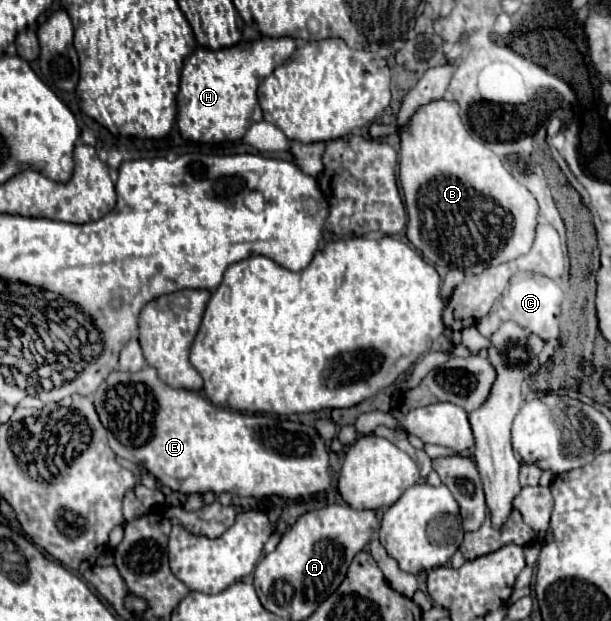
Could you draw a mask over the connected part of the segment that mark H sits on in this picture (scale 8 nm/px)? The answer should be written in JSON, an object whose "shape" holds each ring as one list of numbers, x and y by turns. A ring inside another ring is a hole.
{"shape":[[260,37,252,41,240,41,226,49,204,49,198,47,186,61,180,75,180,91,178,91,178,127,184,139,200,141,200,143,222,143,222,141,238,141,244,137,246,129,252,123,262,121,262,109,258,105,258,83,268,77,280,63,288,61,296,49,296,41,292,37]]}

